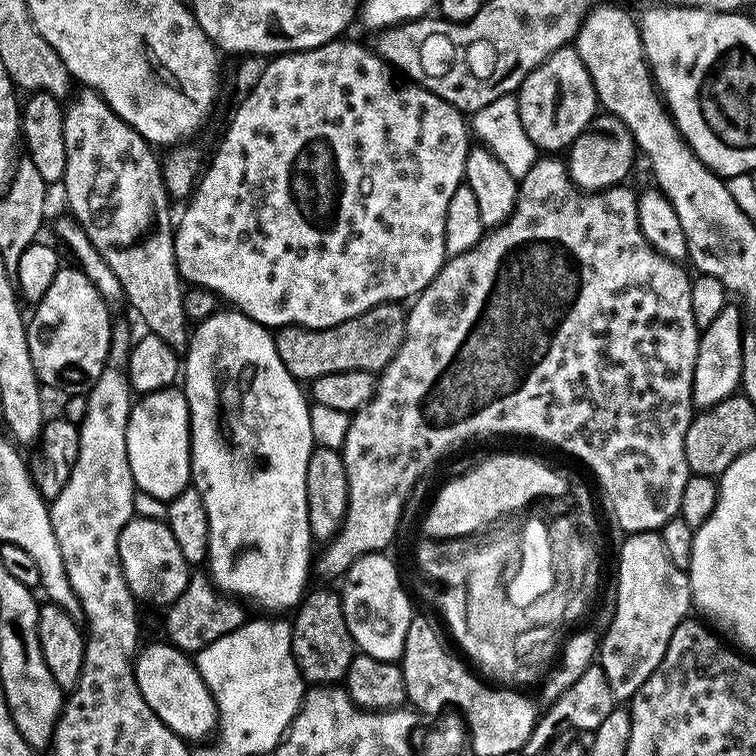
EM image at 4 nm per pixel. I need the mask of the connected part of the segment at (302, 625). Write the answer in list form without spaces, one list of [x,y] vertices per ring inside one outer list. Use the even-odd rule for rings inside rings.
[[[320,586],[317,592],[309,591],[300,601],[291,617],[292,653],[300,671],[300,677],[312,686],[336,686],[347,677],[348,667],[358,649],[346,626],[346,614],[340,601],[340,592]]]

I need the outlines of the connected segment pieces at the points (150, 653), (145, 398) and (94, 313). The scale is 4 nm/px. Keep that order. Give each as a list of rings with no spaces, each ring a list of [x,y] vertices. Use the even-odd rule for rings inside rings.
[[[167,642],[148,644],[145,648],[143,645],[132,661],[132,669],[138,690],[142,690],[142,698],[146,698],[146,706],[154,710],[154,714],[162,718],[174,734],[186,742],[204,742],[217,731],[216,703],[189,653]]]
[[[179,387],[141,395],[132,405],[126,430],[126,450],[137,489],[165,502],[182,494],[192,479],[192,431],[188,399]]]
[[[61,267],[57,276],[46,290],[46,294],[34,304],[28,320],[28,341],[30,342],[30,358],[34,358],[34,370],[38,374],[41,385],[61,388],[67,394],[86,394],[102,378],[102,370],[108,365],[108,351],[112,345],[112,326],[108,301],[98,294],[94,282],[79,267]]]

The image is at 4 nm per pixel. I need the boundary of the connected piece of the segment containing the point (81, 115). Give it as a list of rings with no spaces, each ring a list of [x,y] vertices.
[[[80,90],[80,93],[78,92],[67,101],[69,104],[66,104],[64,108],[66,174],[62,181],[62,189],[64,188],[64,196],[68,199],[68,208],[72,211],[69,212],[71,219],[79,222],[86,234],[86,238],[90,238],[90,242],[94,242],[98,254],[102,254],[102,258],[106,258],[106,266],[110,266],[110,270],[114,270],[114,278],[118,278],[118,282],[122,286],[126,304],[129,304],[140,315],[141,322],[148,327],[145,329],[151,335],[162,338],[162,342],[166,342],[166,346],[170,346],[177,354],[187,353],[190,339],[190,321],[186,318],[186,310],[184,309],[186,284],[185,281],[181,280],[180,271],[176,265],[176,255],[174,254],[174,238],[176,237],[174,231],[174,212],[172,216],[172,208],[168,205],[170,203],[168,188],[164,185],[164,169],[161,157],[159,155],[156,157],[157,149],[149,144],[147,140],[144,140],[142,134],[138,134],[138,130],[134,130],[126,122],[122,122],[122,118],[118,118],[118,114],[114,114],[114,110],[110,110],[110,106],[100,95],[91,90]]]

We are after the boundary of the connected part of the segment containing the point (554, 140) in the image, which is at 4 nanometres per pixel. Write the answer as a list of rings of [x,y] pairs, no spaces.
[[[575,47],[560,48],[547,56],[538,67],[520,83],[520,91],[516,96],[516,105],[522,118],[522,130],[526,130],[526,138],[534,142],[534,146],[544,154],[563,153],[586,130],[586,126],[598,115],[596,91],[590,82],[590,74],[586,66],[582,66],[582,58],[578,58]]]

